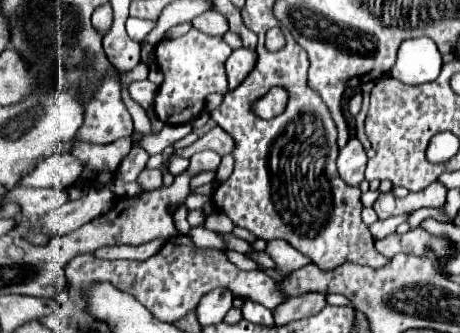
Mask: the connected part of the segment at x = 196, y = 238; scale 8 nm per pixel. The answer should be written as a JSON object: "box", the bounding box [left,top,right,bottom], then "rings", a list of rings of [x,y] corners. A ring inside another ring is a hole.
{"box":[187,226,225,250],"rings":[[[195,226],[195,228],[191,228],[187,236],[189,236],[189,238],[193,240],[193,244],[199,246],[199,248],[219,248],[219,250],[225,250],[223,240],[221,240],[215,232],[207,230],[205,226]]]}

